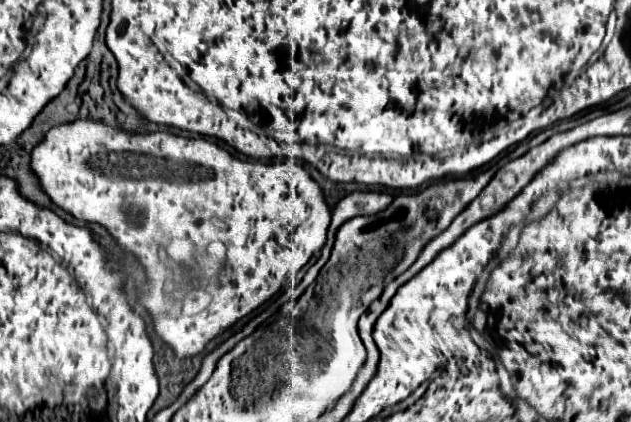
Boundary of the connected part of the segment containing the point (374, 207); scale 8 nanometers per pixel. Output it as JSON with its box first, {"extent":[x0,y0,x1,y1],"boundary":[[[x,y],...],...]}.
{"extent":[281,191,393,303],"boundary":[[[355,191],[343,197],[335,211],[333,211],[333,217],[331,217],[331,223],[327,232],[327,241],[321,250],[321,255],[314,265],[305,273],[301,283],[295,285],[291,291],[287,291],[281,299],[283,303],[287,301],[293,301],[293,299],[299,299],[303,295],[303,291],[309,287],[316,278],[321,268],[328,261],[331,251],[335,242],[335,235],[337,229],[357,217],[357,215],[376,215],[381,211],[384,211],[393,201],[393,197],[387,192],[376,192],[376,191]]]}

